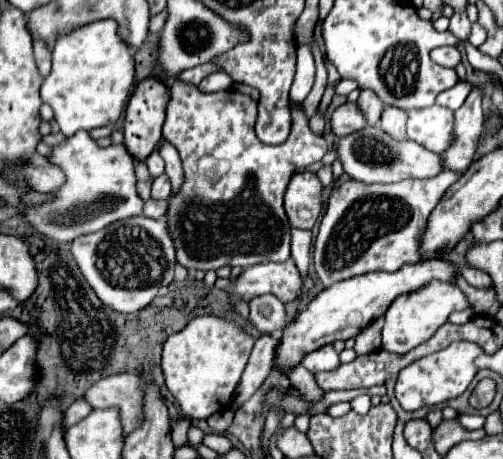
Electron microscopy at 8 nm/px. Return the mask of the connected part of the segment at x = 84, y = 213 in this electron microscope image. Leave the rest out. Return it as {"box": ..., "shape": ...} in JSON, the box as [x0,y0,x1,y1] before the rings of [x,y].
{"box":[28,130,144,242],"shape":[[[82,130],[70,136],[64,144],[54,146],[48,158],[64,170],[66,184],[62,190],[54,192],[54,202],[28,210],[28,222],[48,238],[54,238],[56,242],[72,242],[74,238],[102,230],[116,220],[142,214],[144,202],[136,192],[134,160],[122,144],[100,148],[88,132]]]}

